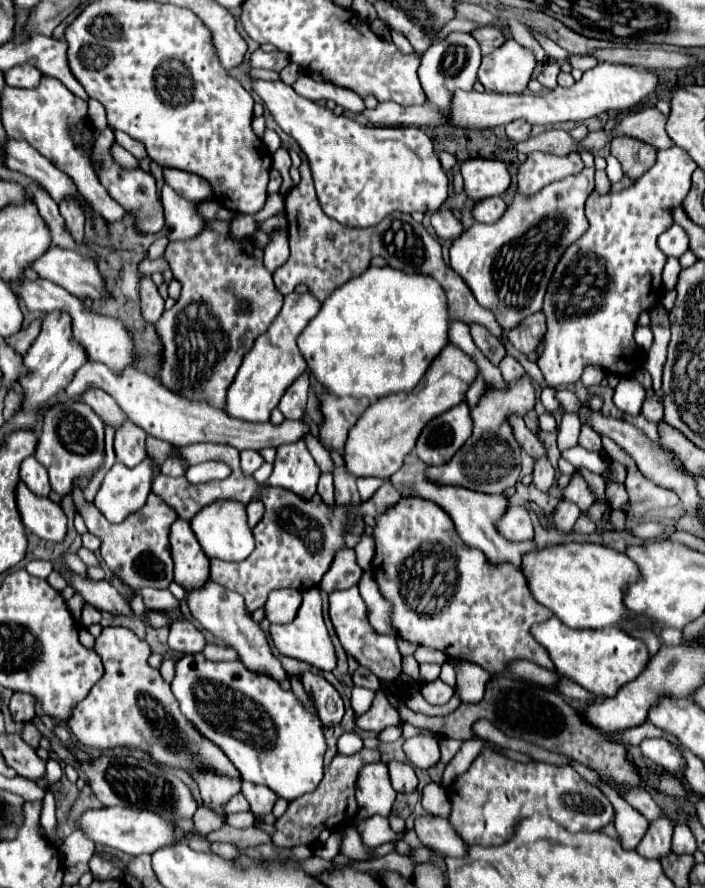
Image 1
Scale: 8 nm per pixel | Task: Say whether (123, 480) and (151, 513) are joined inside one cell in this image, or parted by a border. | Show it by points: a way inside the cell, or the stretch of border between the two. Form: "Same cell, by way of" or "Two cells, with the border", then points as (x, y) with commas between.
Two cells, with the border (122, 522), (129, 515), (135, 513), (135, 511), (141, 510), (141, 507), (145, 506), (150, 492), (152, 492)

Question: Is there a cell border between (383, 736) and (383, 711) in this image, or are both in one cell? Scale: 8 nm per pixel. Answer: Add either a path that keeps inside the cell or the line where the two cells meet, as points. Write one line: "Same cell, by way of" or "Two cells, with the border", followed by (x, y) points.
Two cells, with the border (378, 734), (387, 727), (397, 727), (400, 724), (402, 724)

